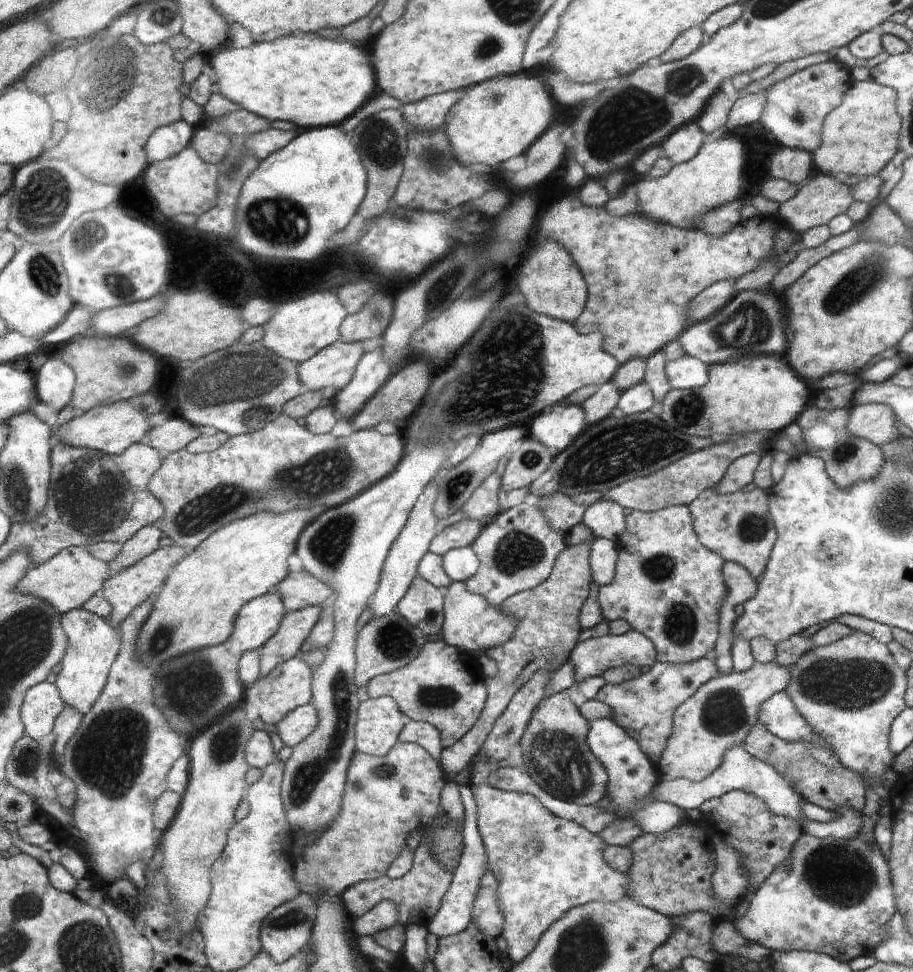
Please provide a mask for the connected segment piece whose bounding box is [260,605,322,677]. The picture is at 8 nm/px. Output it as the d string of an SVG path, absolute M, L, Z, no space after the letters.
M309 606L300 610L286 611L277 634L260 652L260 677L292 657L300 656L302 645L321 618L322 606Z

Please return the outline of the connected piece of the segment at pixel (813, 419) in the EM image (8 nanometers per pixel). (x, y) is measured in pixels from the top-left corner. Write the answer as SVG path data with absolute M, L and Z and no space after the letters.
M811 404L810 408L802 412L801 419L798 420L807 452L825 462L828 476L840 489L850 489L858 482L874 481L881 474L886 462L880 447L850 435L847 430L850 413L851 409L828 411Z

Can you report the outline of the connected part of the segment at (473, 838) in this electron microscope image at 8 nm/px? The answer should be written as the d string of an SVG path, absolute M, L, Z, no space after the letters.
M470 784L458 786L460 786L463 804L466 808L466 816L463 822L464 831L461 832L463 852L461 853L457 868L454 870L453 883L449 888L449 892L446 894L436 918L427 927L427 931L430 934L434 934L438 939L461 934L471 924L471 913L479 883L483 873L488 869L483 841L478 833L477 821L475 820L476 804L472 786Z

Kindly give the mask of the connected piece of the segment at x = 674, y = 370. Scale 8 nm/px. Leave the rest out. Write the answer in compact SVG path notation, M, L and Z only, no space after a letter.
M685 354L665 366L670 387L679 390L703 388L709 382L708 372L708 365Z

